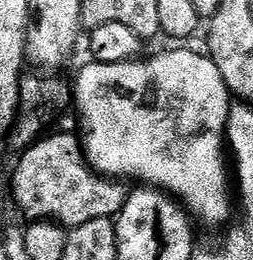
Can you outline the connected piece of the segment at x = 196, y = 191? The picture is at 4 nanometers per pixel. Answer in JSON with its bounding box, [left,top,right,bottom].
[75,51,235,228]

